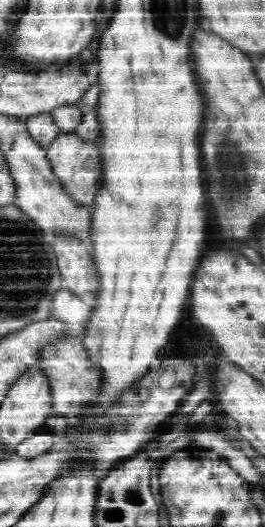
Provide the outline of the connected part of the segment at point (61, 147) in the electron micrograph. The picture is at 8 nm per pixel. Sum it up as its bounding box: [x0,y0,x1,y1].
[47,131,106,204]

